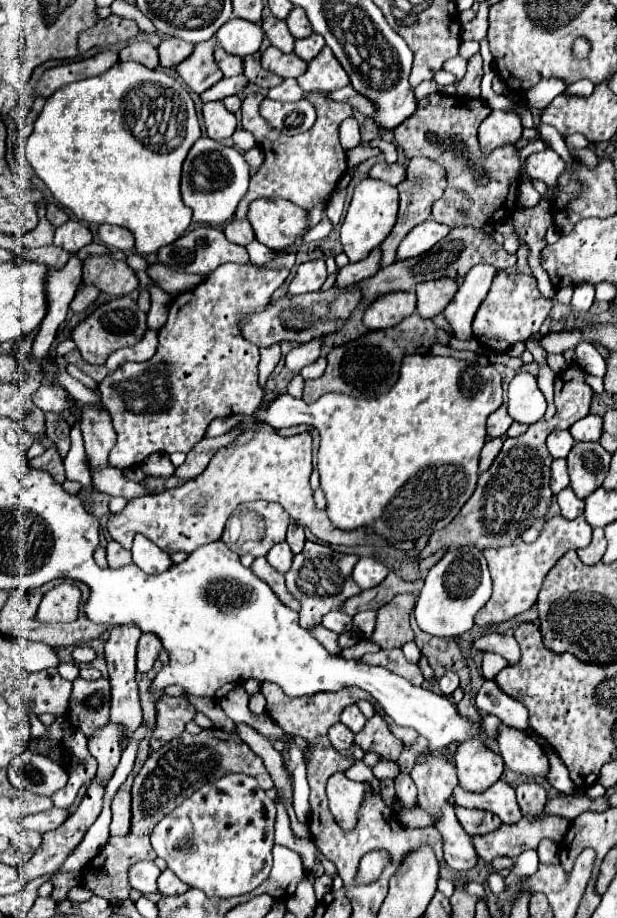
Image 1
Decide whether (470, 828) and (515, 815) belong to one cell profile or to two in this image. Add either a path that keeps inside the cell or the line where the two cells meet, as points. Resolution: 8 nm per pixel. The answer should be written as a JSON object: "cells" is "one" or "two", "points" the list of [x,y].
{"cells":"two","points":[[456,805],[467,808],[478,808],[494,812],[499,817],[499,820],[502,820],[502,824]]}

